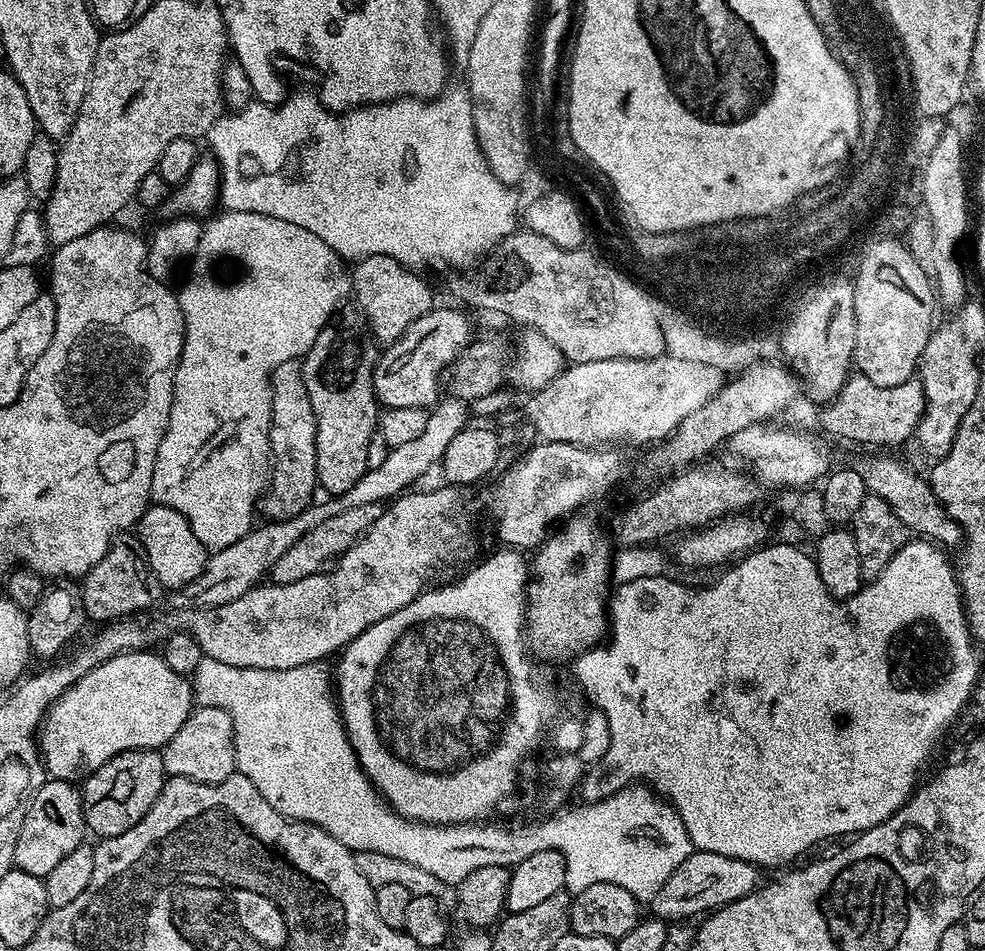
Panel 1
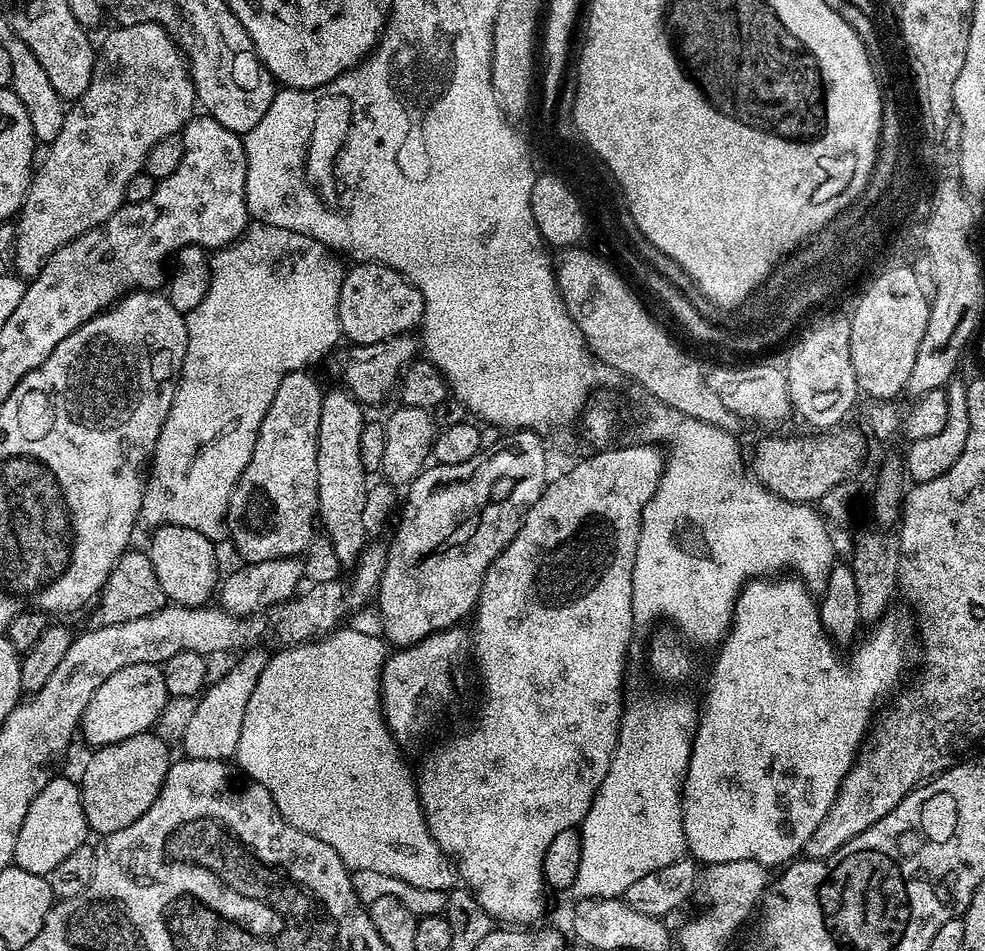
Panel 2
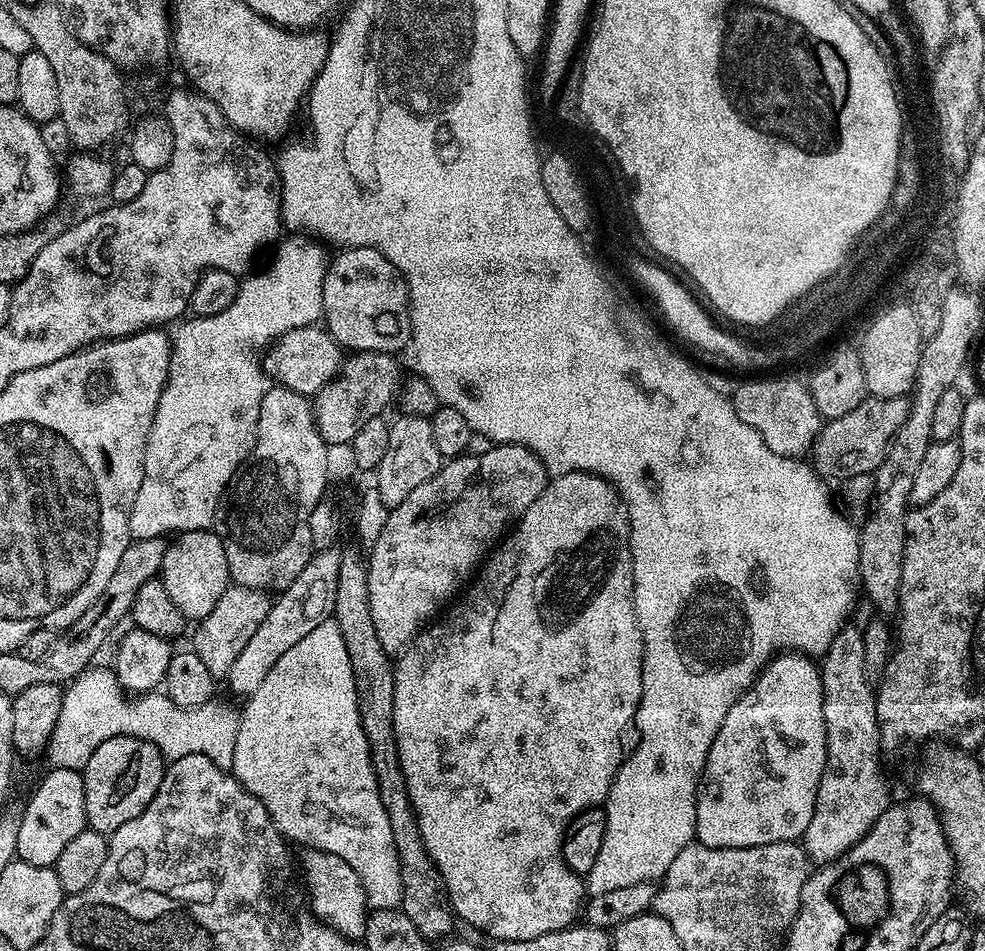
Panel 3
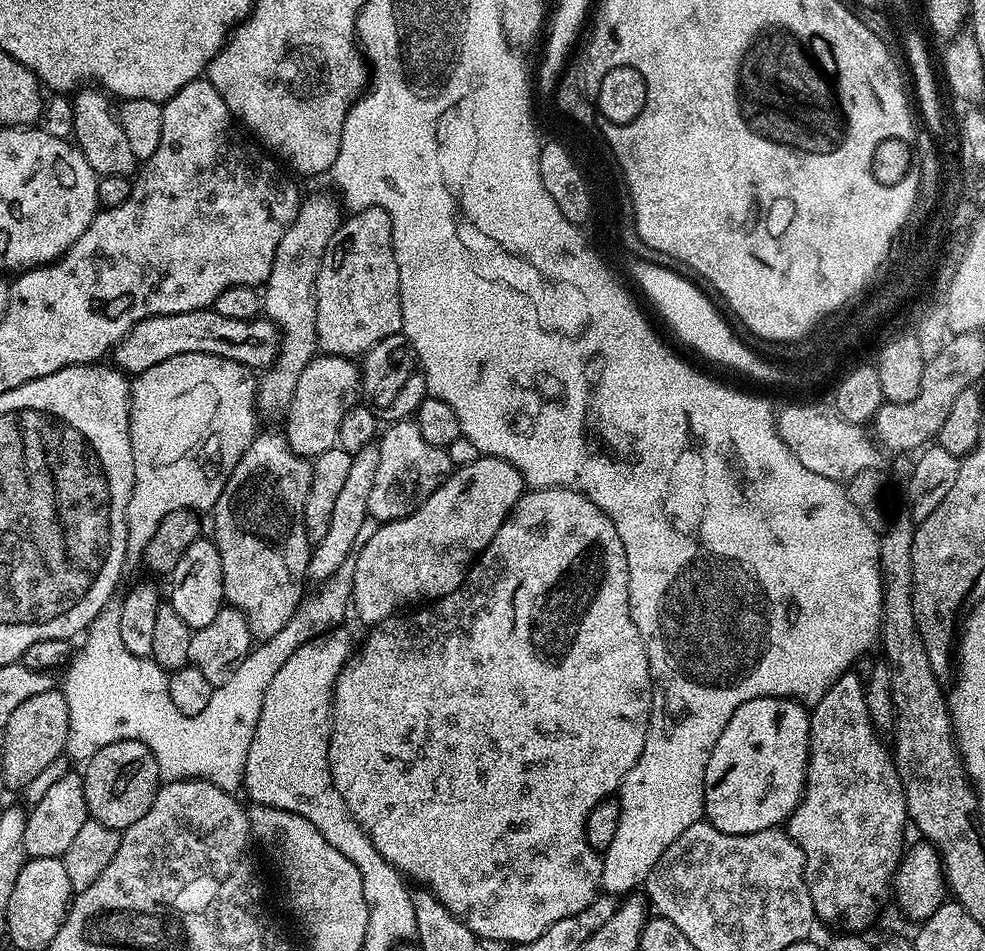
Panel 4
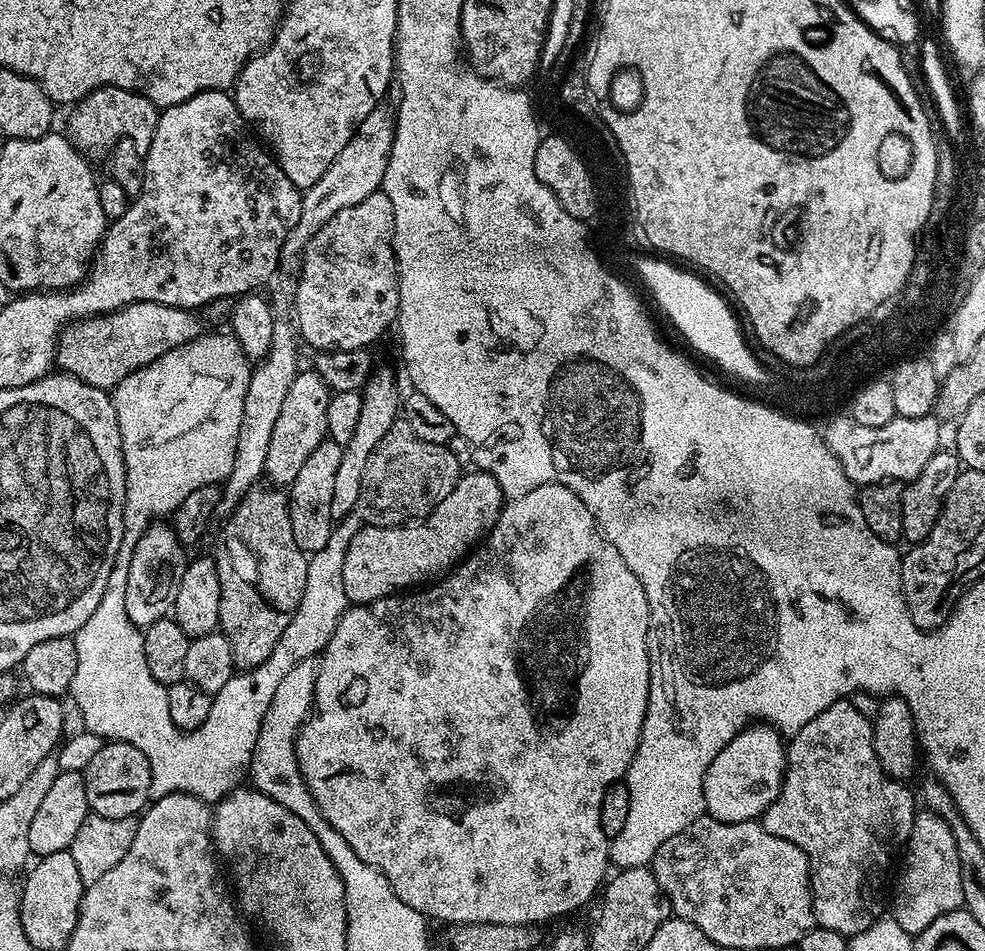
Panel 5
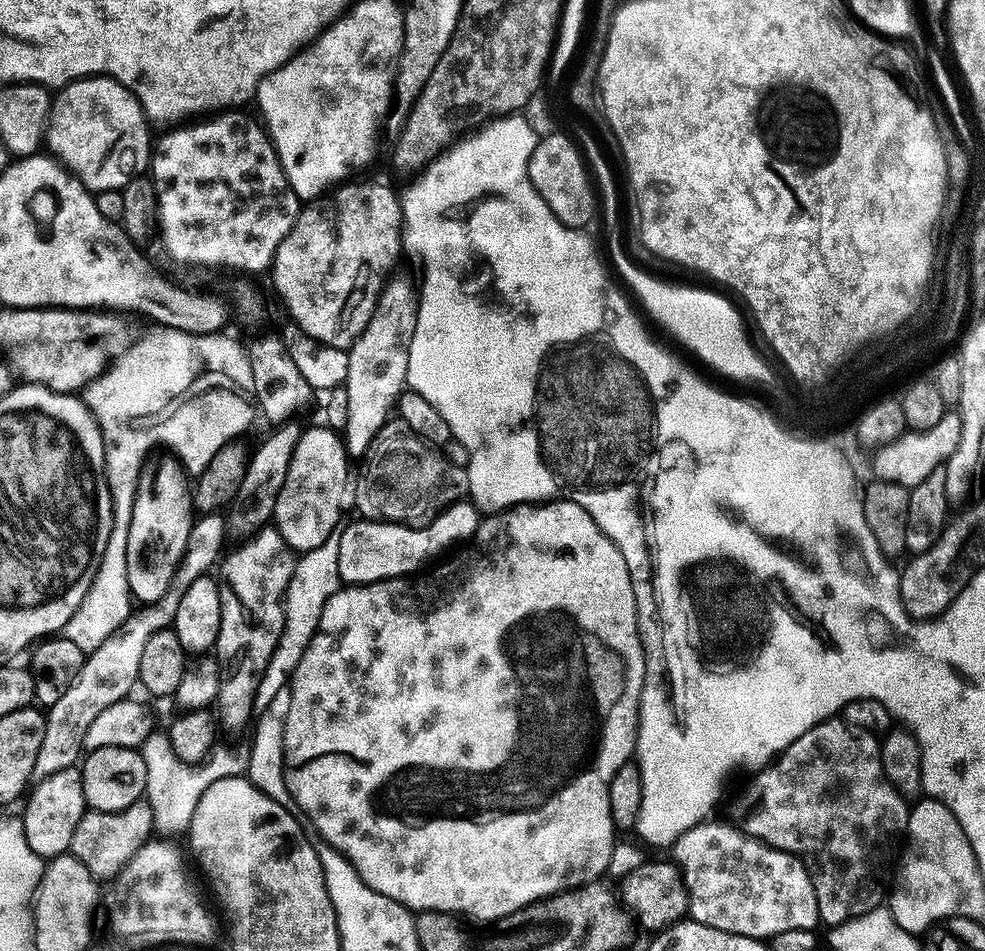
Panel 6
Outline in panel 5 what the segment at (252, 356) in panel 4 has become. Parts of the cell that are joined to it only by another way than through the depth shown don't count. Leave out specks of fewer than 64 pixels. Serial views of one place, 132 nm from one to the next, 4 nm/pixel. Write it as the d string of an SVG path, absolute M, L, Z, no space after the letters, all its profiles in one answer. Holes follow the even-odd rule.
M155 302L131 304L117 312L71 321L57 339L54 364L61 373L76 376L84 384L111 390L131 372L137 372L162 354L197 339L201 332L201 321L187 308L171 308Z

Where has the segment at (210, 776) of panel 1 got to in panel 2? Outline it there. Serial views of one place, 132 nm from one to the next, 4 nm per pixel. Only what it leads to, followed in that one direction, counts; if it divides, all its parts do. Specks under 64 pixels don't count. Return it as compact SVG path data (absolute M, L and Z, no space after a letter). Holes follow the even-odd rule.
M248 650L221 680L213 679L195 701L196 709L184 724L184 752L187 759L228 760L235 757L238 738L242 738L242 718L246 718L246 702L254 694L254 686L268 664L269 653Z

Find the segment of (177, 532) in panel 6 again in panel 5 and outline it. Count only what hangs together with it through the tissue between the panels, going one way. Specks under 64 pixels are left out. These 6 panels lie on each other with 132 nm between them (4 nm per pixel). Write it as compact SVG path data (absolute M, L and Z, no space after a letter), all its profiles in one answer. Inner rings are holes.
M149 523L136 540L128 556L128 581L126 582L126 614L138 630L150 627L169 611L170 597L174 592L176 563L180 560L182 545L167 523ZM149 527L149 528L148 528ZM148 528L148 529L147 529ZM173 575L173 576L172 576Z

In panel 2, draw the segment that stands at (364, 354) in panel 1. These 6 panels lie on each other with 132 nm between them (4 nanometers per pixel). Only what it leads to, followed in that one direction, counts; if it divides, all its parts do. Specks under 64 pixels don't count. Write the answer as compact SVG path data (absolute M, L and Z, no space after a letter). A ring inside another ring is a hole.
M324 392L322 402L322 418L318 422L318 513L319 527L324 527L323 535L333 543L334 551L338 554L341 569L348 570L355 565L368 547L370 539L364 526L362 526L362 510L365 509L367 492L370 487L369 473L362 466L362 430L366 423L365 409L360 401L352 397L351 392Z

